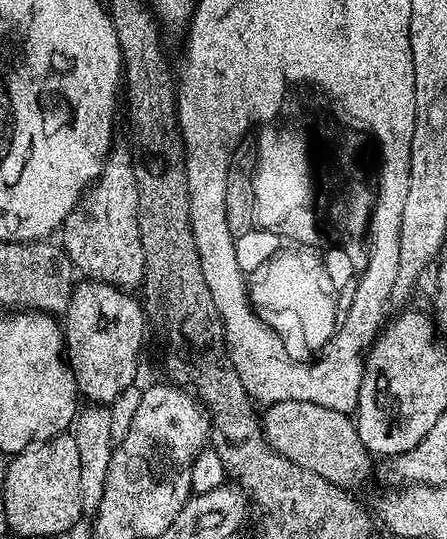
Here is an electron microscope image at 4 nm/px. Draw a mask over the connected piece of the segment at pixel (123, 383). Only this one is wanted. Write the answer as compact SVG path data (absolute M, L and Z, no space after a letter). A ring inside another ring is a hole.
M80 280L72 287L68 307L62 315L64 353L68 366L76 381L77 391L88 397L92 404L111 404L122 391L137 381L136 369L140 366L140 345L144 342L144 322L146 315L139 297L131 298L129 291L105 282Z

